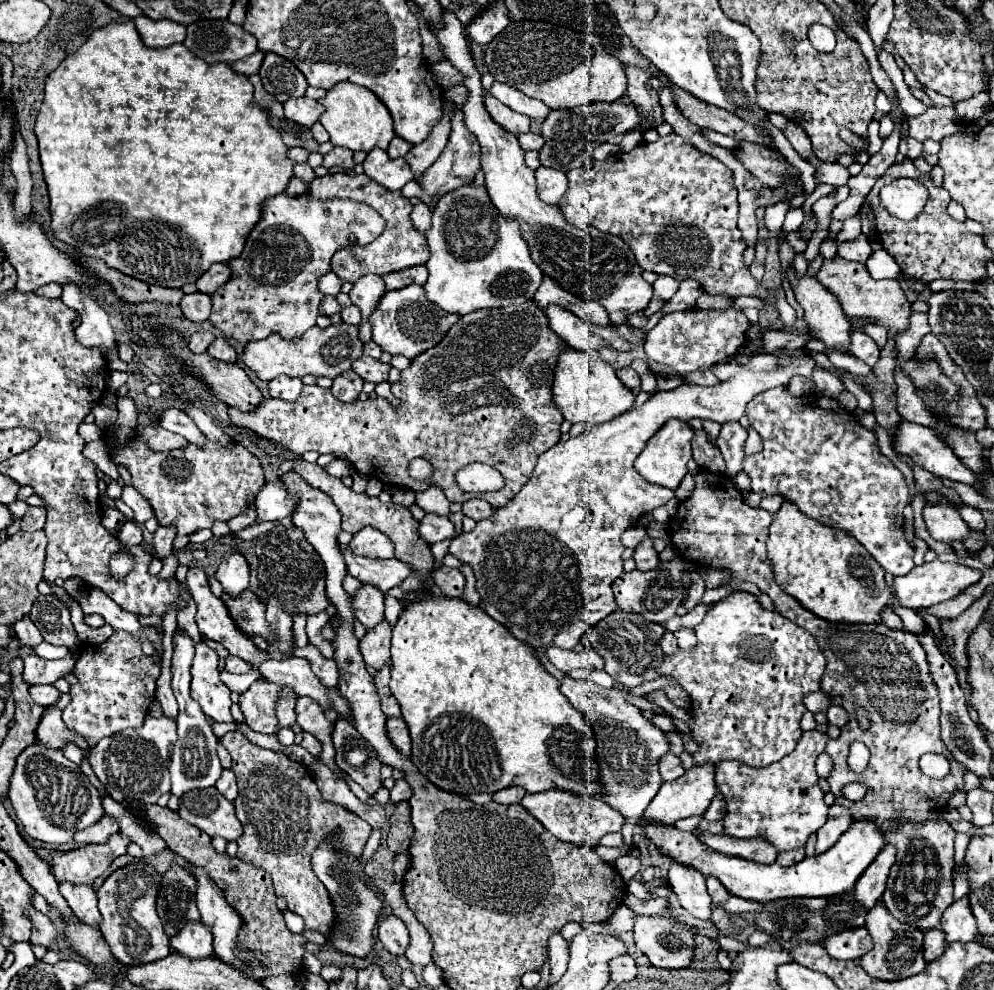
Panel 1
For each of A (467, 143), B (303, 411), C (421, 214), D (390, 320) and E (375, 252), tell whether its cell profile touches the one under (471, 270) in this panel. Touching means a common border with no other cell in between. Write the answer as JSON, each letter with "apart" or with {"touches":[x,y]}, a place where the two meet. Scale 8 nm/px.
{"A":{"touches":[454,188]},"B":{"touches":[496,307]},"C":{"touches":[430,222]},"D":{"touches":[436,303]},"E":{"touches":[428,248]}}

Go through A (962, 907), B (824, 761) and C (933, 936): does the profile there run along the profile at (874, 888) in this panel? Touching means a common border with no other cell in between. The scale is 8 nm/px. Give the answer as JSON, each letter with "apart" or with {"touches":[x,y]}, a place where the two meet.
{"A":"apart","B":"apart","C":"apart"}

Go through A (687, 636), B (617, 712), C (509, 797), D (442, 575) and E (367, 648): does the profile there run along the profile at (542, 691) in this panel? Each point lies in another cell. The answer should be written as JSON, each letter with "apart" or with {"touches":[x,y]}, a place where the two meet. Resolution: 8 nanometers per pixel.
{"A":"apart","B":{"touches":[592,735]},"C":{"touches":[510,786]},"D":{"touches":[447,597]},"E":{"touches":[390,644]}}

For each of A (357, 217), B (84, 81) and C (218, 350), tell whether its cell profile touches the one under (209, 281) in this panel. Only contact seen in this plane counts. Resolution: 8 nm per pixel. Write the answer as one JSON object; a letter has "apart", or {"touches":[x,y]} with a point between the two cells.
{"A":{"touches":[226,282]},"B":{"touches":[209,267]},"C":"apart"}

